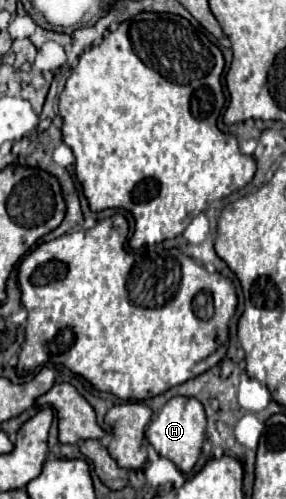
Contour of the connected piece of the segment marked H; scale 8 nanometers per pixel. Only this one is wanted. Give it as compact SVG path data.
M175 396L171 398L163 410L149 422L147 432L145 432L149 444L157 450L157 454L169 458L181 472L191 472L195 466L203 442L205 442L205 412L203 404L197 398L183 398Z

